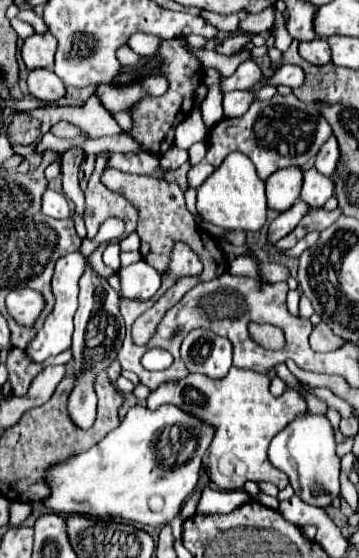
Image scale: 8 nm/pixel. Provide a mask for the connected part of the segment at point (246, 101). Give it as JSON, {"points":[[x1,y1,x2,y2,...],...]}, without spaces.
{"points":[[262,87,260,91,234,91,224,97,224,115,226,117,240,117,248,111,254,99,270,99,270,87]]}

